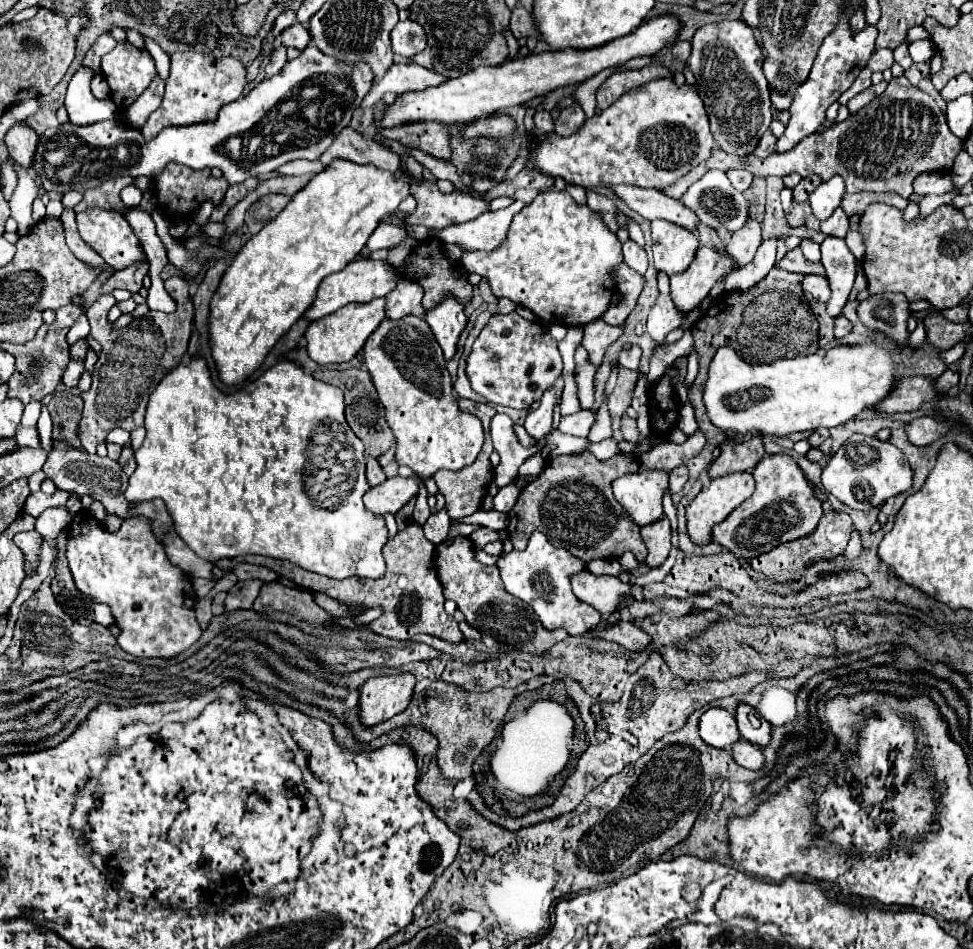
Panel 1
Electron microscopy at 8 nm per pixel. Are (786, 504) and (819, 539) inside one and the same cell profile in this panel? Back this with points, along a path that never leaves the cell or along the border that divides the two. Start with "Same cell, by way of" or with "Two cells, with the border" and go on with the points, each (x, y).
Two cells, with the border (749, 561), (763, 553), (769, 553), (770, 550), (776, 549), (779, 545), (809, 535), (809, 533), (812, 533), (817, 528), (824, 512)

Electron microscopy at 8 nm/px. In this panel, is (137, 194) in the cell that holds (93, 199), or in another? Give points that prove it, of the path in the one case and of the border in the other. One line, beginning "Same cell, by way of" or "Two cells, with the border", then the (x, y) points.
Two cells, with the border (130, 208), (127, 205), (125, 205), (125, 203), (123, 203), (121, 199), (121, 191), (123, 191), (125, 187), (133, 184)

